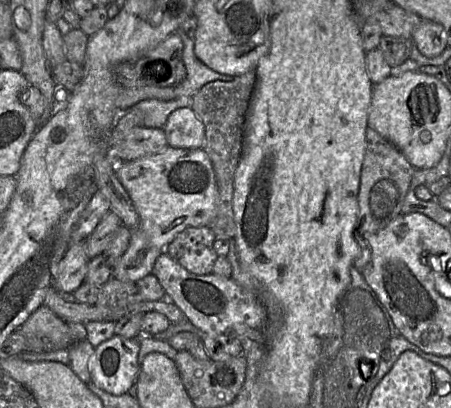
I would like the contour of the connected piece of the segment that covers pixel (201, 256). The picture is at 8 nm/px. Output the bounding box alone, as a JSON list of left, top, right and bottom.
[165,226,218,275]

